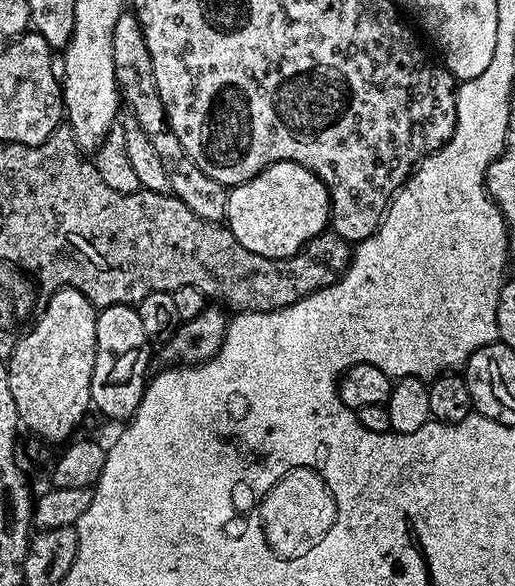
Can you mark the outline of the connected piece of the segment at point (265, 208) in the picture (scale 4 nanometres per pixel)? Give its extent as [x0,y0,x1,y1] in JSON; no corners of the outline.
[225,161,331,257]

